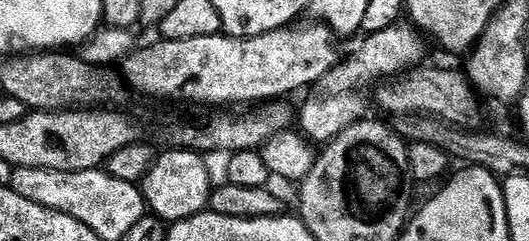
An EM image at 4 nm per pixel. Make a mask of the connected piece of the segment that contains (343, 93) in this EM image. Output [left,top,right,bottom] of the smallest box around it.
[299,21,426,145]

